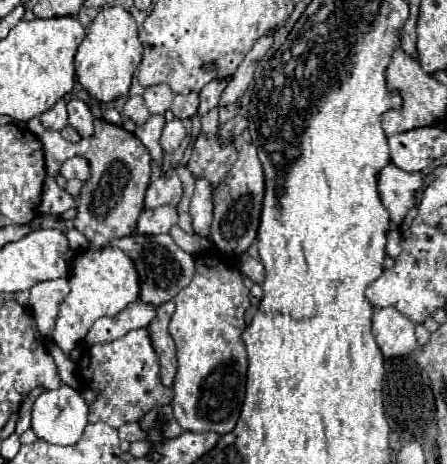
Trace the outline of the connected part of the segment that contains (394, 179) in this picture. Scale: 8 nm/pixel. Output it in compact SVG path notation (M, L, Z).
M394 164L378 174L378 190L384 208L394 224L400 224L416 206L416 192L422 186L422 174L410 174Z

